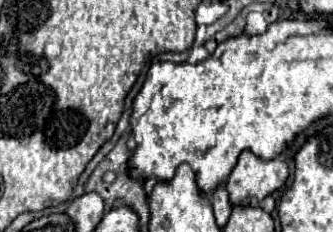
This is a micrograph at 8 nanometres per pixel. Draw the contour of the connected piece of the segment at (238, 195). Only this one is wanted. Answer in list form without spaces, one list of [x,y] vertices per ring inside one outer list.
[[[244,150],[238,164],[228,176],[228,194],[232,204],[250,204],[252,198],[262,200],[274,190],[284,188],[288,180],[288,164],[282,158],[262,160],[250,150]]]

